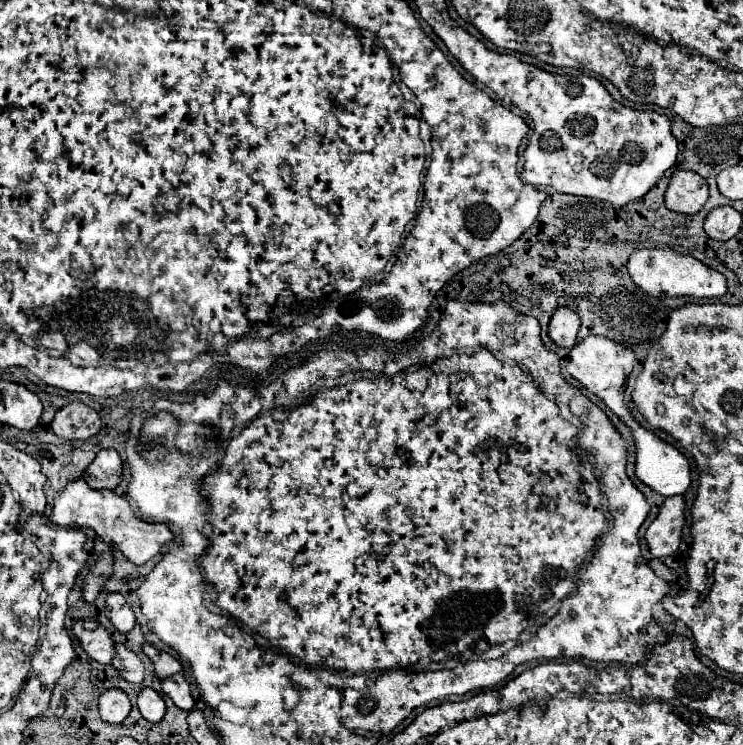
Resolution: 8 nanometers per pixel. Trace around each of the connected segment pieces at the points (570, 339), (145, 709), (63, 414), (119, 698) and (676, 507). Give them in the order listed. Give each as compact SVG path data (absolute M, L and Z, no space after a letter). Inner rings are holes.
M562 306L554 312L548 328L548 336L562 348L572 348L576 344L576 334L580 328L580 318L574 310Z
M142 688L138 694L138 710L148 722L160 722L166 712L164 698L154 688Z
M72 402L56 412L50 428L60 438L86 440L100 430L100 418L90 406L82 402Z
M110 688L110 690L102 692L102 696L98 700L98 708L100 708L102 720L106 720L110 724L120 724L130 712L130 700L122 690Z
M670 496L664 500L658 518L646 530L646 542L656 558L672 556L682 542L686 500L682 496Z

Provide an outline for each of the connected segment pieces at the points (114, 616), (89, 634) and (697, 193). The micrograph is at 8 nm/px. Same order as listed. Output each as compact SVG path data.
M116 592L106 596L106 616L110 618L112 626L114 626L118 632L122 632L122 634L130 632L130 630L134 628L134 624L136 624L134 612L132 612L130 606L126 604L124 596L122 596L122 594L116 594Z
M76 620L72 626L74 636L80 640L82 650L92 658L98 660L100 664L110 664L112 656L114 656L114 642L108 636L108 632L104 630L104 626L96 626L94 630L84 628L82 620Z
M676 170L664 198L668 210L696 214L708 200L708 184L698 172Z

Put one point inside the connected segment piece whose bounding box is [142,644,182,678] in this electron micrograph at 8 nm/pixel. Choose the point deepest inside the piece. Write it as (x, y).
(165, 666)

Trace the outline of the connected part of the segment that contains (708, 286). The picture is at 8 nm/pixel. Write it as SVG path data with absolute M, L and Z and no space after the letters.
M634 250L628 260L628 274L632 280L652 296L694 296L694 298L722 298L726 294L724 274L708 268L700 260L678 254L674 250Z

